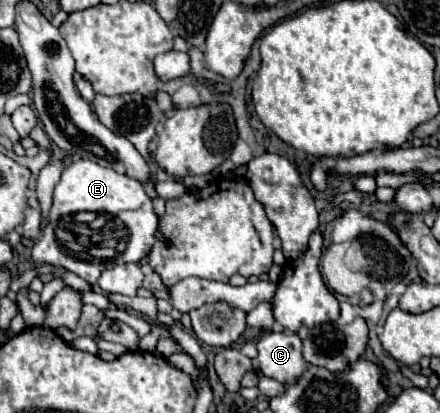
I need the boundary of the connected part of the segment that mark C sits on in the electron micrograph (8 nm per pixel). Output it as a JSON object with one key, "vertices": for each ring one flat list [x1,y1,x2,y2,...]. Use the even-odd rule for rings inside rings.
{"vertices":[[265,333,257,341,257,351,259,355,253,359,255,373,263,373,283,385,293,385,307,369,301,355,301,339,295,333]]}

